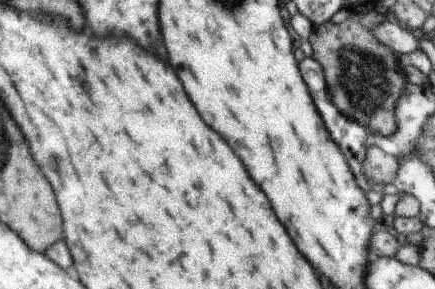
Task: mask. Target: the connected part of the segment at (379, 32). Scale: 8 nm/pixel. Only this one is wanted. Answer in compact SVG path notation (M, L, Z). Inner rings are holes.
M391 18L372 25L371 35L398 54L409 54L412 50L419 49L418 40Z

